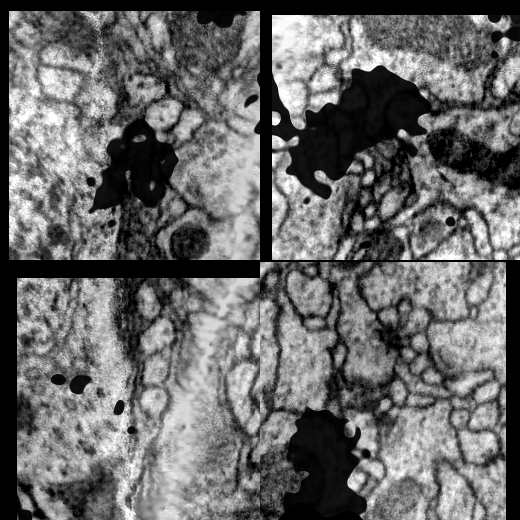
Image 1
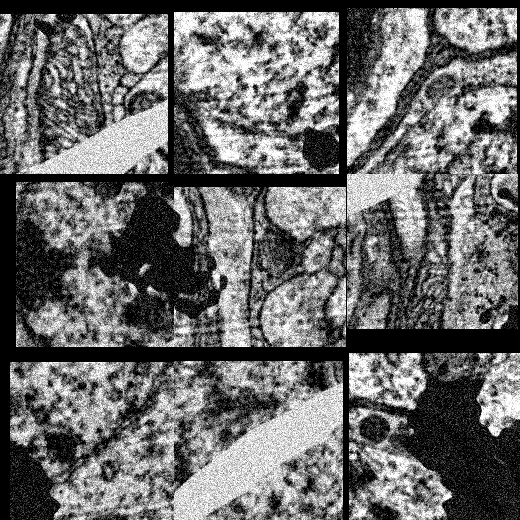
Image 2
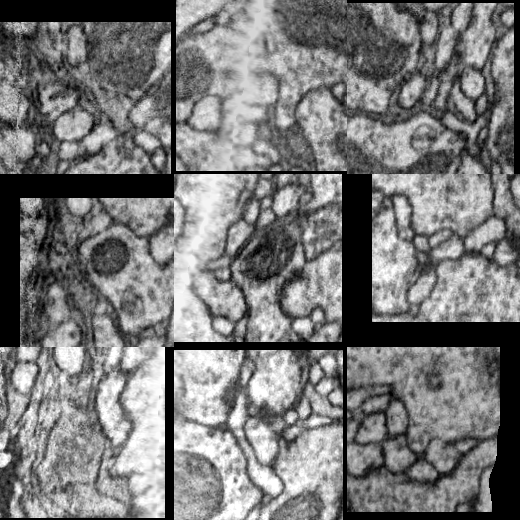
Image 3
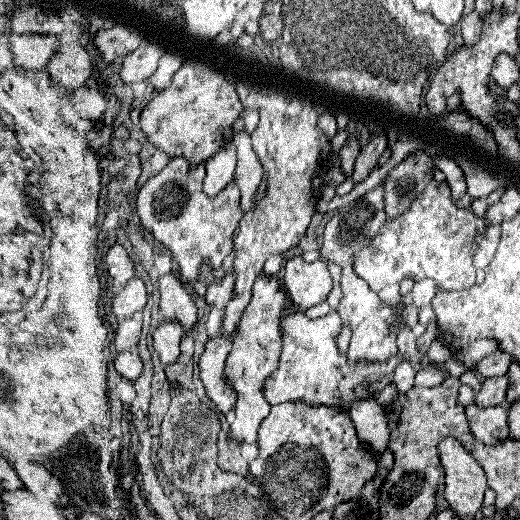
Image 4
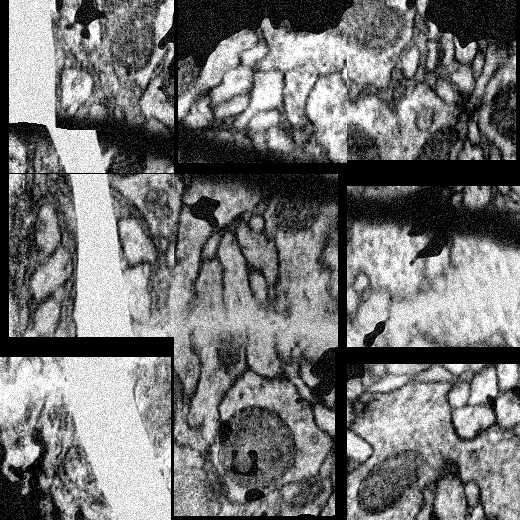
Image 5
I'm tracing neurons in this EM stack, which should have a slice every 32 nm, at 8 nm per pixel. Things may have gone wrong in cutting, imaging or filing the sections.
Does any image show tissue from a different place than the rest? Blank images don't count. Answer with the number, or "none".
2

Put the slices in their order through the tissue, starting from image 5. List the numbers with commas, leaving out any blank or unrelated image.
5, 3, 1, 4

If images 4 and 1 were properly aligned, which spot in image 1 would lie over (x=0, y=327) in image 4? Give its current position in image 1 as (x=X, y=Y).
(x=28, y=356)

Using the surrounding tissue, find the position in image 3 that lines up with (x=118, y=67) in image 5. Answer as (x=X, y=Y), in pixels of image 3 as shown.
(x=104, y=86)

